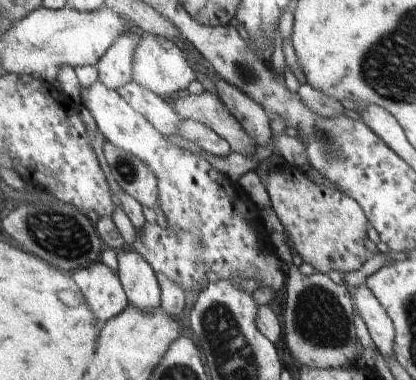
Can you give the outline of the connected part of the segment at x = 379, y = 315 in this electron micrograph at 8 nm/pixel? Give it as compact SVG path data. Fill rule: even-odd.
M366 282L348 289L353 296L356 314L366 324L376 348L382 356L391 358L395 355L395 325L391 316Z

